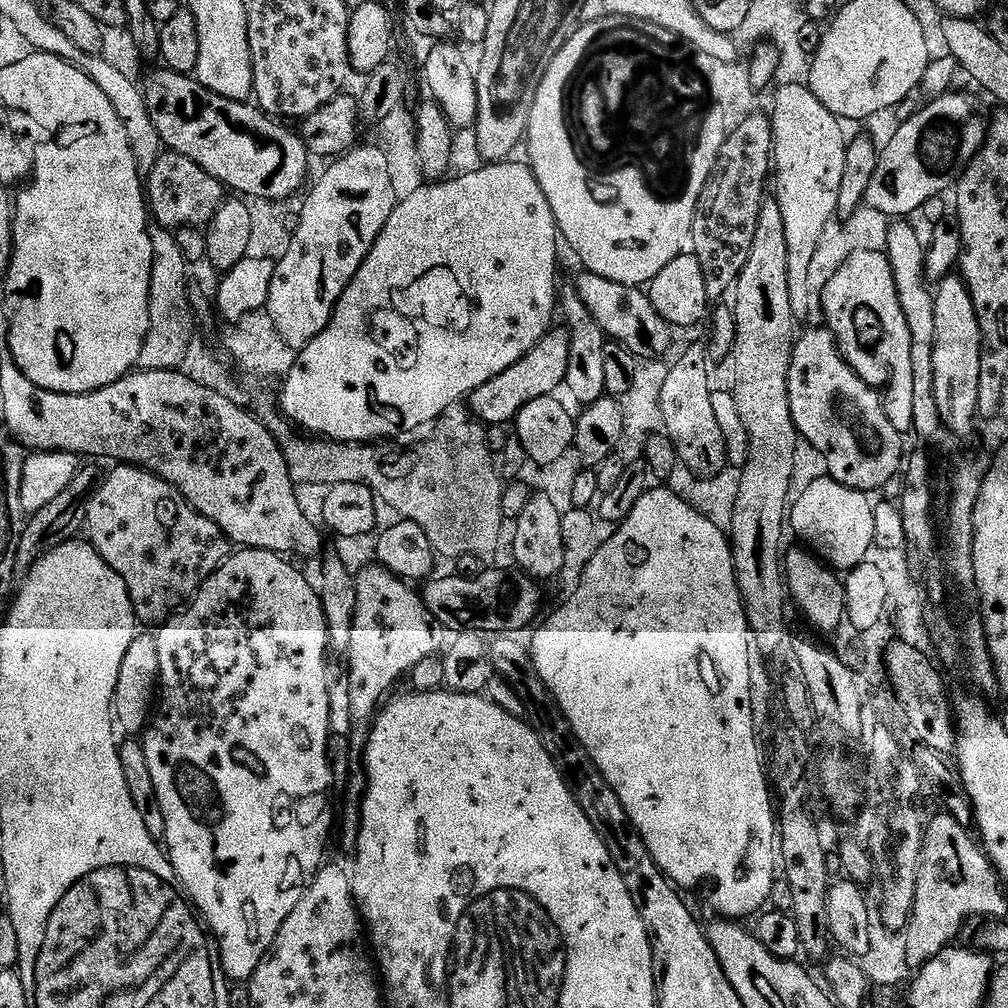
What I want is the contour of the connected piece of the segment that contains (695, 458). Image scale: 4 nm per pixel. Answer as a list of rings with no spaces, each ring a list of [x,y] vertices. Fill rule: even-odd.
[[[696,344],[688,348],[676,361],[672,360],[660,394],[663,431],[676,447],[679,463],[685,464],[698,477],[718,475],[729,467],[727,443],[722,438],[722,429],[714,414],[714,391],[708,377],[710,352],[707,347]]]

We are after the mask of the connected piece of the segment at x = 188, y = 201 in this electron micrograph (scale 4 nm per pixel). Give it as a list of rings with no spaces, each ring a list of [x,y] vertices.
[[[165,151],[154,162],[154,170],[146,174],[146,203],[150,216],[159,227],[177,230],[184,225],[204,226],[226,199],[224,185],[218,183],[202,166],[190,162],[182,154]]]

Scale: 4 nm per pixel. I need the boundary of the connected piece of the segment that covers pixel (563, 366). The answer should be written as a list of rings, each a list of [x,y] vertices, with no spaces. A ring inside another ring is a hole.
[[[553,327],[543,338],[510,370],[502,370],[490,382],[482,382],[478,390],[467,397],[466,404],[472,407],[471,415],[485,426],[491,424],[508,424],[515,421],[516,415],[530,402],[543,396],[551,396],[567,378],[567,363],[570,361],[570,338],[563,327]]]

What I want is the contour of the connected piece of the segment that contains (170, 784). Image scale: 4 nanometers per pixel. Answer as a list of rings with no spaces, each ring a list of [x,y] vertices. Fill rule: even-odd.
[[[261,548],[233,551],[217,572],[204,579],[187,607],[165,620],[155,633],[160,667],[159,700],[150,727],[143,733],[142,743],[146,750],[146,762],[150,762],[150,778],[154,778],[156,801],[162,810],[162,818],[166,818],[166,834],[162,844],[197,913],[204,917],[212,935],[216,937],[222,970],[232,982],[251,981],[252,975],[272,949],[278,930],[282,930],[282,922],[290,918],[290,910],[298,906],[302,894],[325,863],[324,843],[328,840],[328,827],[334,824],[334,816],[328,813],[327,802],[320,797],[332,782],[332,764],[328,761],[328,727],[332,724],[332,692],[328,689],[328,627],[319,591],[313,581],[311,584],[288,560],[291,559],[279,552],[267,552]]]

